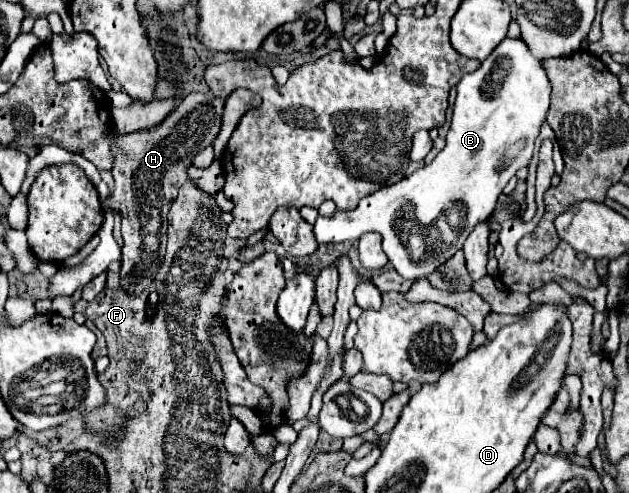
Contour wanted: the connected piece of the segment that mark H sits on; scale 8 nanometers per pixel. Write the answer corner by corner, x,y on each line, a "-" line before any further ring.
191,92
169,116
145,130
113,138
117,150
117,166
113,166
115,190
105,202
105,210
119,210
123,214
123,258
121,258
121,288
129,296
139,296
149,288
161,262
167,244
167,214
177,196
177,190
187,180
185,168
193,158
207,148
221,128
223,98
211,94

